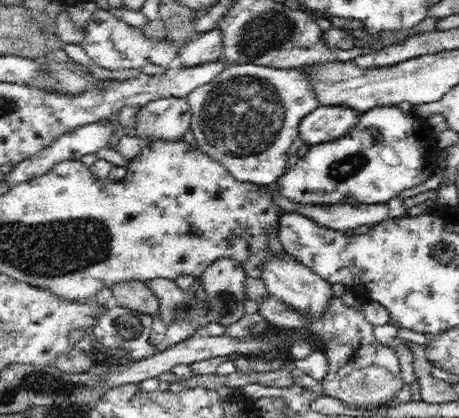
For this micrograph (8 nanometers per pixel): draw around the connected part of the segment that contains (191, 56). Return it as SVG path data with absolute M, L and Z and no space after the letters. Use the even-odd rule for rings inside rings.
M212 30L190 39L182 48L179 48L174 65L186 69L214 63L220 58L220 52L220 33Z

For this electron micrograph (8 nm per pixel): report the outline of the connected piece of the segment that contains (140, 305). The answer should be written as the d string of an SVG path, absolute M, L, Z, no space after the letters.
M135 280L122 282L112 290L116 304L119 307L138 311L154 317L159 314L159 299L146 281Z

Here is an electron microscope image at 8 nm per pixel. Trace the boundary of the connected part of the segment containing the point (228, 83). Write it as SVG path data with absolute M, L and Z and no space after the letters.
M248 64L224 68L210 82L194 88L185 101L189 110L189 128L194 133L197 149L224 166L237 181L255 185L277 181L288 160L285 154L297 138L298 123L317 107L300 70L273 70Z

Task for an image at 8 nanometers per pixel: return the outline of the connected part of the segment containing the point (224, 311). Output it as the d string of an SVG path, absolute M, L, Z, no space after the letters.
M234 255L215 258L200 275L198 282L203 284L210 304L210 321L230 326L244 311L244 285L246 271L240 259Z

